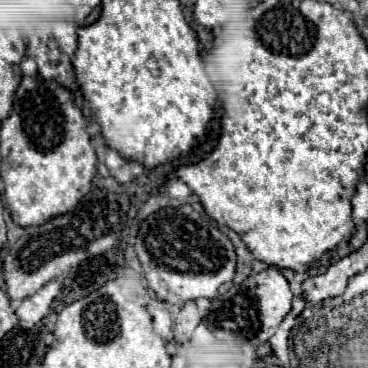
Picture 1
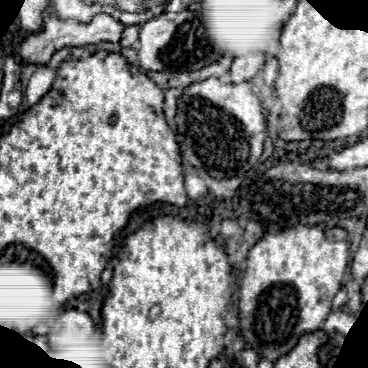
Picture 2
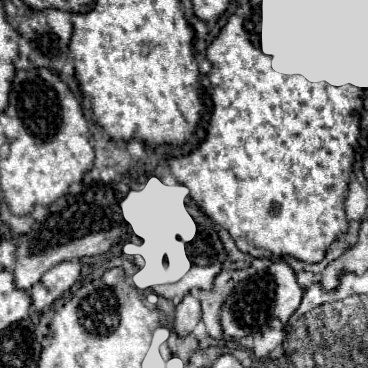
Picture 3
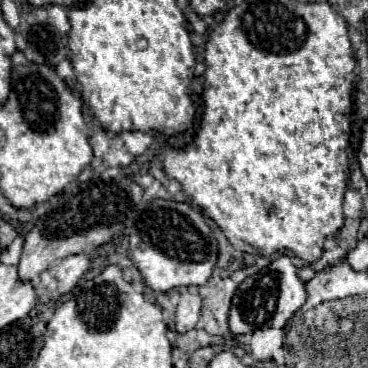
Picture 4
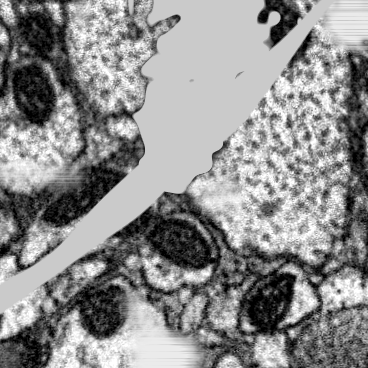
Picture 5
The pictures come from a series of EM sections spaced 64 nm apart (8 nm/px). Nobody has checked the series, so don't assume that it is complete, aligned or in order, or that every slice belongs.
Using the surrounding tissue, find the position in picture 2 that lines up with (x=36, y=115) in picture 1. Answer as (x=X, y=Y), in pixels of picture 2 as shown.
(x=280, y=316)

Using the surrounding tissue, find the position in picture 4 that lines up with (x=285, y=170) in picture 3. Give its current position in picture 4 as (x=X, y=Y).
(x=285, y=170)

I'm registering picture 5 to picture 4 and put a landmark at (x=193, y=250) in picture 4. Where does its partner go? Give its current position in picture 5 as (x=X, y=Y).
(x=200, y=258)

